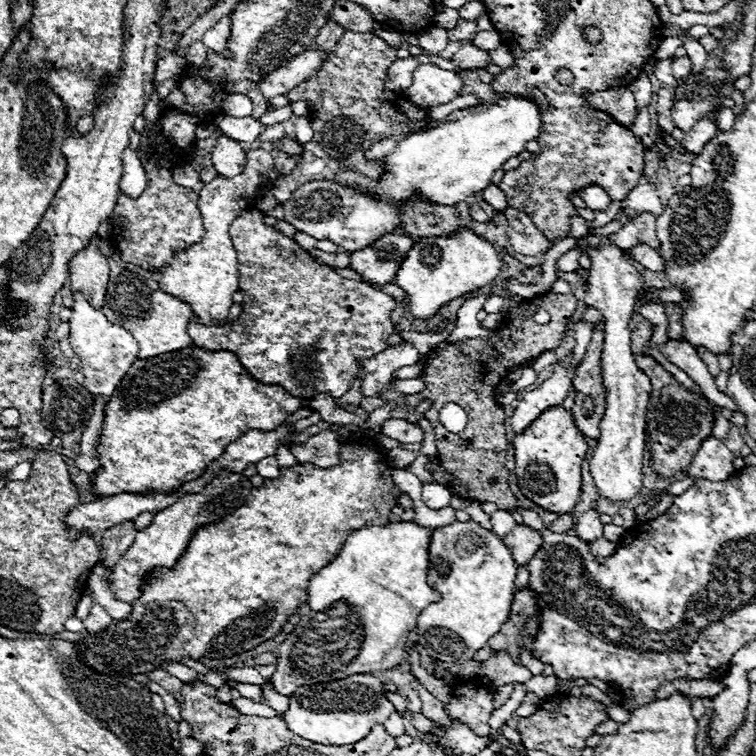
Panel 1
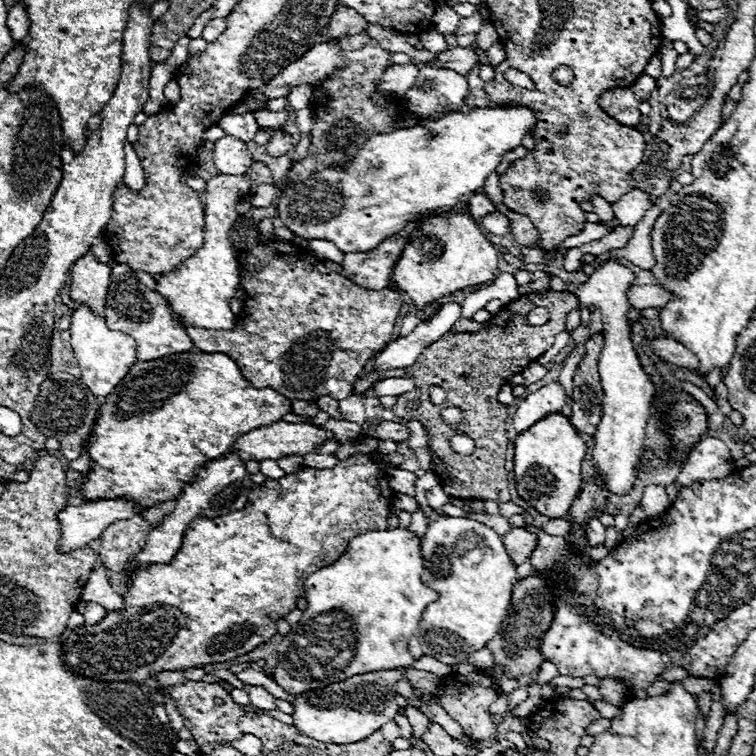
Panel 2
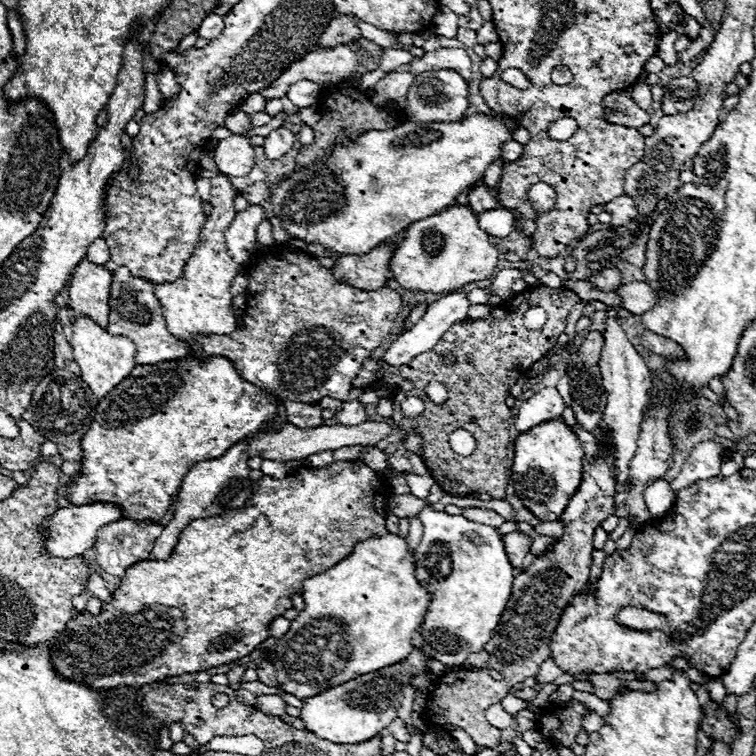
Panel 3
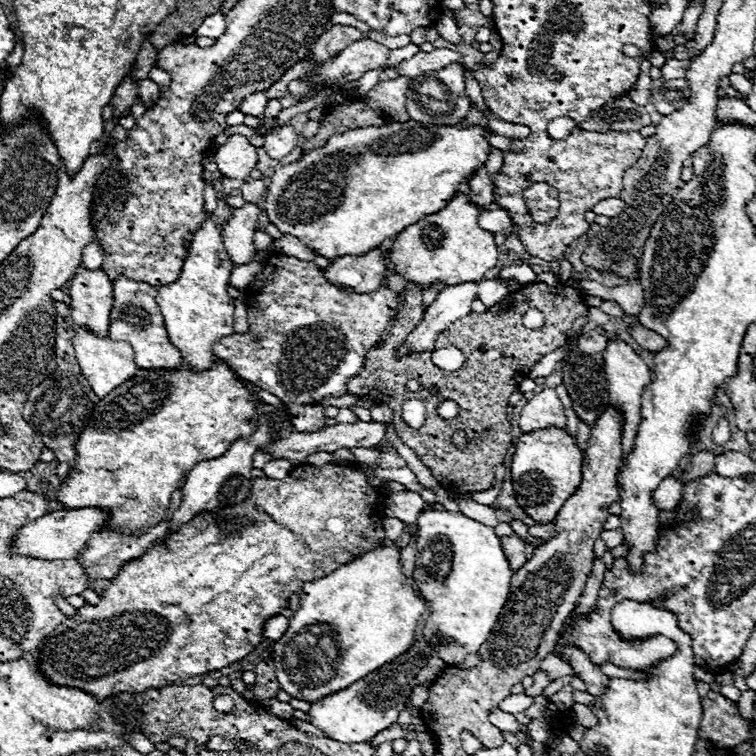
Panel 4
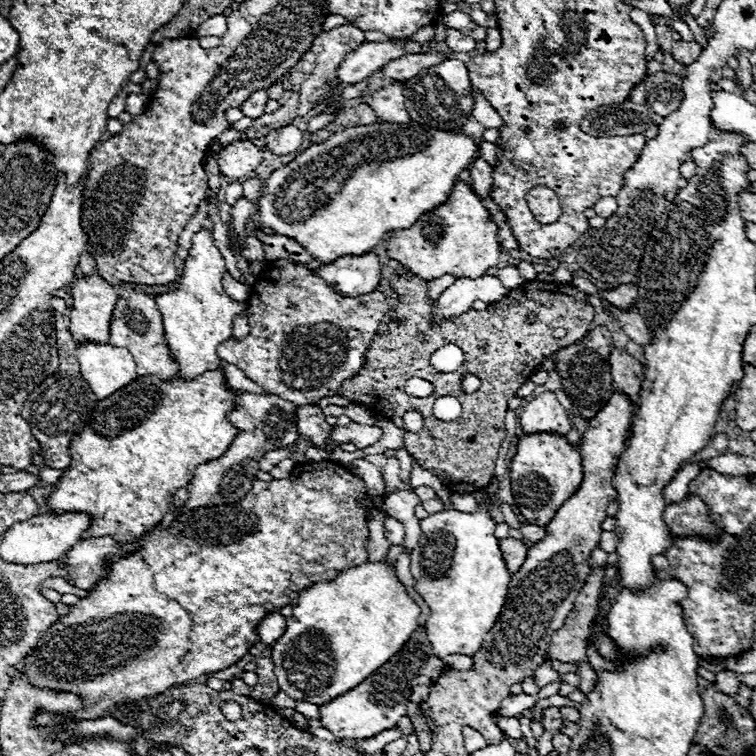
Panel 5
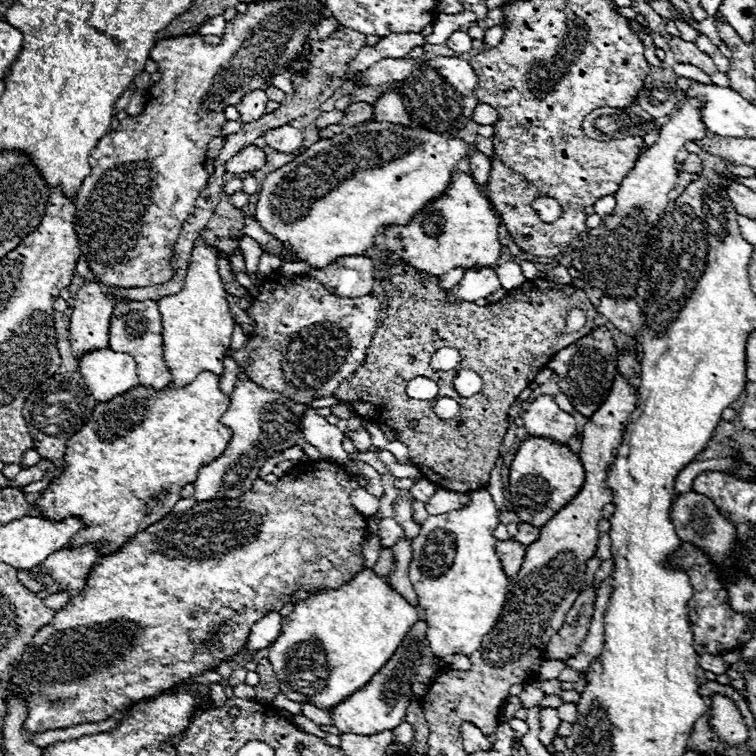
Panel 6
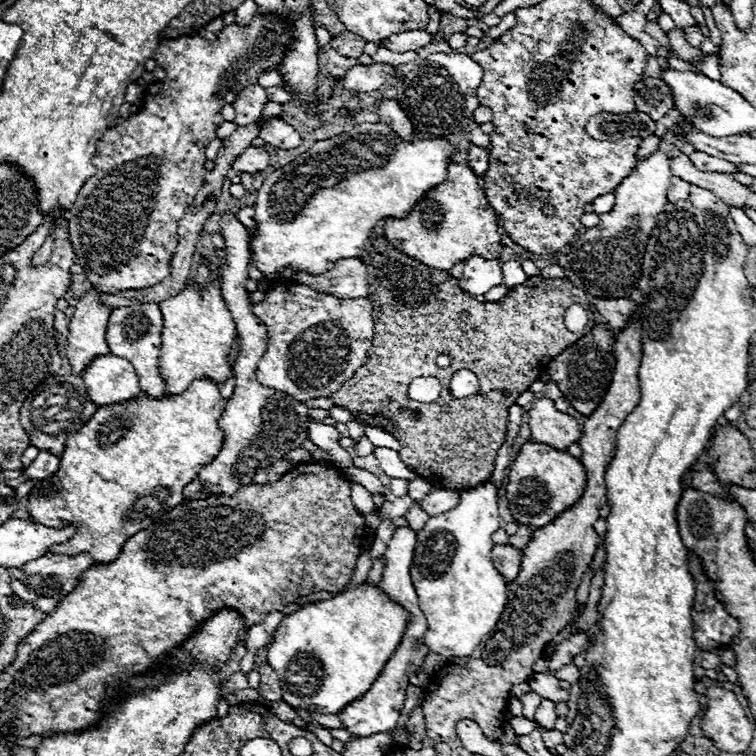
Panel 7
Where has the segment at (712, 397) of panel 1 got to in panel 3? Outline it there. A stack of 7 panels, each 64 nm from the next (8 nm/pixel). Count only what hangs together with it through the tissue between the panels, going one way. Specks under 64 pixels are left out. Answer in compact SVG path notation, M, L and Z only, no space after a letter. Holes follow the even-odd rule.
M644 332L640 336L640 344L646 346L650 352L658 354L658 356L664 356L664 358L672 358L672 360L680 360L680 358L686 358L686 354L682 352L682 346L664 338L664 336L658 336L654 332Z

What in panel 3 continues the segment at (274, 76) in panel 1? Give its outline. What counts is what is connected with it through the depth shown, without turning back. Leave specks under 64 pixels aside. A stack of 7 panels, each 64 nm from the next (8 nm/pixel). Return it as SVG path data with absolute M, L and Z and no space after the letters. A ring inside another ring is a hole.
M334 46L334 48L318 48L316 52L306 54L298 64L292 64L270 88L264 88L262 96L266 100L270 98L282 98L286 96L290 84L298 80L310 80L320 86L334 84L342 78L348 78L356 70L356 52L346 46Z

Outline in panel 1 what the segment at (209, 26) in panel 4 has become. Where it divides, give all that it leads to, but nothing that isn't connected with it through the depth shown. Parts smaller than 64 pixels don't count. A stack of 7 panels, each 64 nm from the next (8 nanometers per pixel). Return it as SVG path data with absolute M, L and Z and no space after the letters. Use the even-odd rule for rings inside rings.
M224 16L224 18L218 20L210 30L206 30L202 42L208 46L210 52L222 54L222 52L226 50L226 42L228 42L228 38L230 38L230 28L232 28L230 16Z

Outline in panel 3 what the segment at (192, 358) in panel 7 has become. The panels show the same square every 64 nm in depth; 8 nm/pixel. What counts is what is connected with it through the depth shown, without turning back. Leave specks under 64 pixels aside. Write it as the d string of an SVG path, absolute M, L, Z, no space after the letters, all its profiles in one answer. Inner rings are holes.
M214 176L210 178L210 202L208 202L208 216L202 228L202 242L194 250L192 258L184 264L182 276L174 282L156 284L156 296L164 308L166 324L172 334L186 340L194 350L196 356L202 356L202 346L196 342L194 334L230 334L236 330L236 316L232 308L232 282L238 276L240 266L230 258L224 232L234 222L234 196L238 190L232 186L228 176Z

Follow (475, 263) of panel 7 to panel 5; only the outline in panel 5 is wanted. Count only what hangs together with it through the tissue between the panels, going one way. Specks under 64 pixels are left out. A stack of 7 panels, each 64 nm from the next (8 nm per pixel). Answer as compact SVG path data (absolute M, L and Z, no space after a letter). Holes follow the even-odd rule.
M480 276L476 280L460 278L450 288L446 288L434 304L434 322L450 320L454 316L462 316L472 308L474 300L482 300L486 304L494 304L508 294L508 288L496 276Z

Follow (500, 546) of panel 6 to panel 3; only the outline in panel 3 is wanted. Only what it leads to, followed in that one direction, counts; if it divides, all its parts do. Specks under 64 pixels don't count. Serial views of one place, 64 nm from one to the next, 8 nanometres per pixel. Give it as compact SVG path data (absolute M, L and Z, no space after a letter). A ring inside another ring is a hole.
M510 532L510 534L502 536L502 542L504 542L504 548L510 556L510 564L514 564L514 568L520 568L524 556L530 552L532 540L522 532Z

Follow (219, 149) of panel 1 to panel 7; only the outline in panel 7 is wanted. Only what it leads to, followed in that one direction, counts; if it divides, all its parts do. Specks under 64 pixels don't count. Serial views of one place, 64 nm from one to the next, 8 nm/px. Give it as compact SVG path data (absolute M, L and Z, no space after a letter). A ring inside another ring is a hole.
M250 146L250 148L246 148L246 152L242 152L242 154L234 160L232 168L234 168L236 172L256 174L256 172L262 172L262 170L268 166L268 162L270 162L270 156L268 156L268 152L266 152L264 148Z

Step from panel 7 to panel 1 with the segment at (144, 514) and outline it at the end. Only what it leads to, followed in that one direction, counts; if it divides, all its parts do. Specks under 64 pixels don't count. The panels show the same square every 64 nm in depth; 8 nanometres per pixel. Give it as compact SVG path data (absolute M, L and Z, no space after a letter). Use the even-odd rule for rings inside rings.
M186 346L178 352L166 352L150 360L136 360L118 384L118 392L108 398L104 412L104 428L100 434L98 458L102 468L94 474L92 492L98 496L114 496L120 492L172 492L182 482L190 482L204 474L208 464L216 460L224 448L250 430L270 432L304 406L304 398L290 396L278 384L260 384L254 380L240 360L228 352L210 352L198 346Z

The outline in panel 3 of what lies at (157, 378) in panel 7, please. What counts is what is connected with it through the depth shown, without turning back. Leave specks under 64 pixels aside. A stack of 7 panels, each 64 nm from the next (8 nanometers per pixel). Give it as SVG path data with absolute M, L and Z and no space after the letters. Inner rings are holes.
M126 266L112 274L110 288L110 312L108 312L108 332L128 336L136 344L138 364L156 364L162 360L176 360L190 354L190 346L168 332L162 304L154 294L154 284L146 278L132 276Z

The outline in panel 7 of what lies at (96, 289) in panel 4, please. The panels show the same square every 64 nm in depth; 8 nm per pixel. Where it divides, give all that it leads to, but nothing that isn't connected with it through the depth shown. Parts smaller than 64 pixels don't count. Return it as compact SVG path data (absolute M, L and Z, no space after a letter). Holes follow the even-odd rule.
M94 288L84 292L84 296L78 300L70 320L66 346L74 374L80 376L92 358L110 352L106 342L110 312L112 310L100 302L100 292Z

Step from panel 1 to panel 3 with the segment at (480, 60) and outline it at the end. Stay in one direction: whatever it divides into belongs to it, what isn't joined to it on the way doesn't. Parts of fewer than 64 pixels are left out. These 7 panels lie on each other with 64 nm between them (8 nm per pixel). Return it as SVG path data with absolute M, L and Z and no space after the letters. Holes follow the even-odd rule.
M440 48L436 52L428 52L426 56L412 60L412 64L408 66L414 74L422 74L424 70L438 70L438 68L454 68L458 74L464 76L464 80L468 82L472 76L472 60L468 56L466 50L462 48Z

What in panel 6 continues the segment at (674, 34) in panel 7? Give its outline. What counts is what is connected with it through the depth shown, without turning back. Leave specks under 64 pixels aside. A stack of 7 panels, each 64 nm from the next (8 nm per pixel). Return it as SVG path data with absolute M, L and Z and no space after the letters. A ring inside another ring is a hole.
M671 37L669 42L672 52L674 52L674 58L676 62L682 62L682 64L694 64L698 68L702 68L708 76L716 74L718 68L714 66L712 58L708 54L698 50L698 46L694 42L684 42L680 37Z

